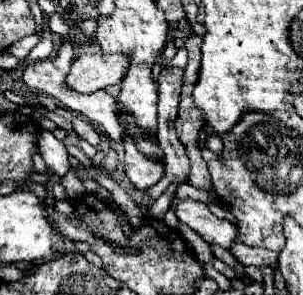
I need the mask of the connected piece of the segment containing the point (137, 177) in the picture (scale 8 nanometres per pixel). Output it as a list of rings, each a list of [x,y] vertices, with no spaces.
[[[126,139],[124,143],[124,173],[134,183],[136,189],[146,191],[154,183],[160,181],[164,175],[164,163],[158,159],[146,159],[134,145],[132,139]]]

